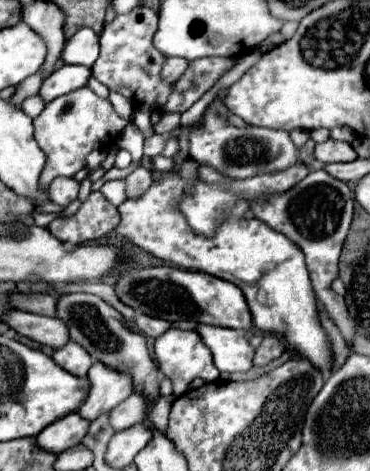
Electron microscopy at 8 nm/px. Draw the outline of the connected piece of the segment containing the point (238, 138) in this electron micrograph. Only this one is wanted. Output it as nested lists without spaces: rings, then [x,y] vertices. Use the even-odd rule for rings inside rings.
[[[215,98],[203,114],[203,122],[189,132],[189,158],[211,164],[217,172],[229,178],[251,178],[257,174],[277,172],[297,162],[297,148],[287,132],[269,128],[235,128],[227,122],[229,110],[223,100]]]

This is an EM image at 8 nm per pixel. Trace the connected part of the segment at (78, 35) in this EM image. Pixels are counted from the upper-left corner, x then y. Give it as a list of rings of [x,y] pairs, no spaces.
[[[79,28],[61,54],[65,64],[83,64],[83,66],[93,66],[97,56],[99,56],[99,36],[91,28]]]

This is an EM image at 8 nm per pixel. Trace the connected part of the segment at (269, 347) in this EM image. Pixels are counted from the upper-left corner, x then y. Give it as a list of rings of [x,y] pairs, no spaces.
[[[265,334],[265,338],[263,338],[259,350],[255,352],[253,366],[265,366],[265,364],[269,364],[271,360],[279,358],[279,356],[283,354],[283,350],[285,350],[285,346],[283,346],[283,342],[281,342],[277,336]]]

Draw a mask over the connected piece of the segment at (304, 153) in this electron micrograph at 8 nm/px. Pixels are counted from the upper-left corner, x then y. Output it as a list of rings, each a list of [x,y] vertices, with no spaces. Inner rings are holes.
[[[309,140],[309,142],[299,150],[299,152],[301,152],[301,154],[299,154],[299,160],[303,160],[303,162],[309,164],[313,170],[317,170],[317,168],[323,168],[325,164],[321,164],[321,162],[315,160],[315,156],[313,156],[313,148],[315,148],[315,142]]]

